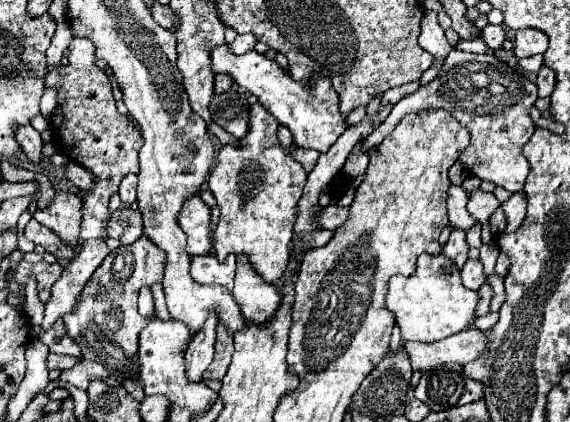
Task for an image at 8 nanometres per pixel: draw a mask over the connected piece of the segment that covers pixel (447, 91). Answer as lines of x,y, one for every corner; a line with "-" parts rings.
453,48
445,58
437,78
427,86
421,86
417,92
403,96
393,106
393,112
381,122
381,126
367,136
365,150
379,146
405,114
441,108
455,116
471,134
469,146
459,154
463,168
481,180
493,182
495,186
501,186
509,192
519,192
523,190
525,178
529,174
529,162
523,156
523,146
535,132
535,124
529,116
535,100
537,86
509,64
503,64
493,54
471,54

